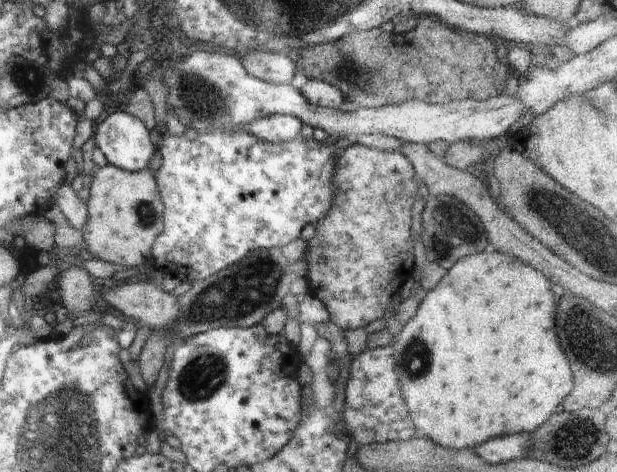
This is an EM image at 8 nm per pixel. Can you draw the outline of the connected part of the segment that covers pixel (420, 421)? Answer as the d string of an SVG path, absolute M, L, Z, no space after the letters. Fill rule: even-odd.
M488 249L480 254L471 254L458 260L452 268L448 269L440 282L426 293L416 312L408 320L406 326L402 328L402 332L393 339L393 355L401 393L410 413L410 418L419 434L430 438L440 446L465 450L472 448L472 446L478 446L478 444L482 444L482 442L486 442L490 438L518 434L518 432L532 432L532 430L536 430L540 424L544 424L548 420L548 416L556 410L556 406L574 388L570 364L568 364L564 352L560 350L560 346L556 342L556 334L554 334L552 285L552 282L544 274L530 268L519 258Z

